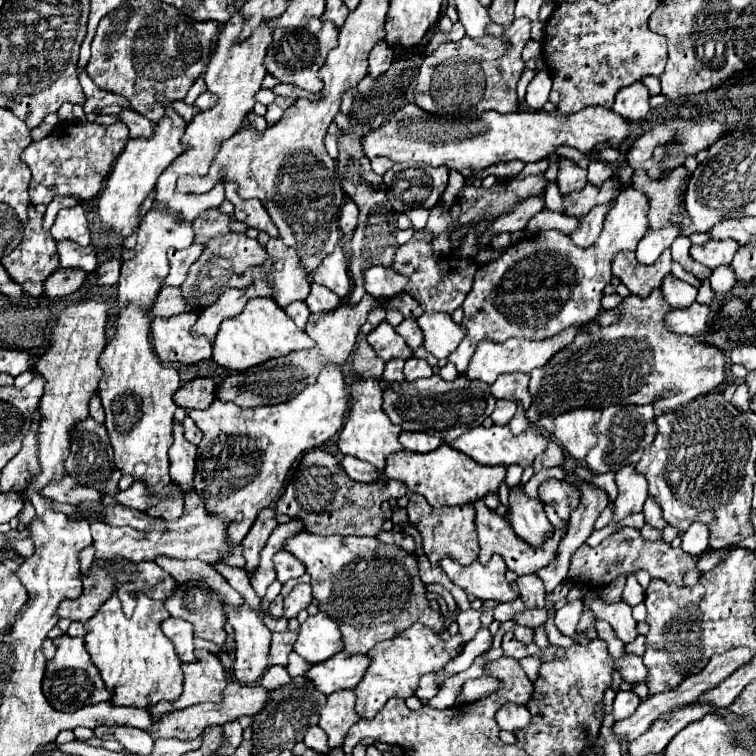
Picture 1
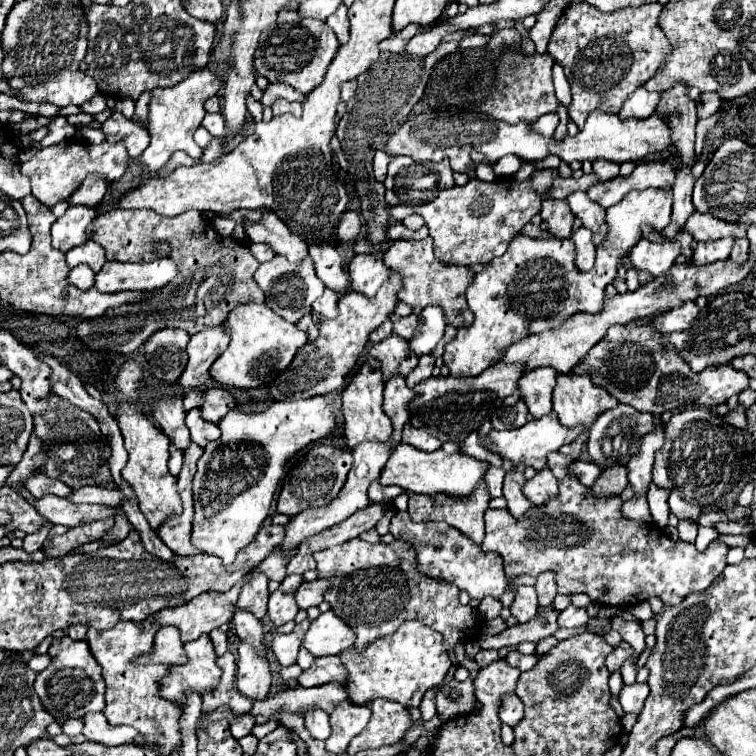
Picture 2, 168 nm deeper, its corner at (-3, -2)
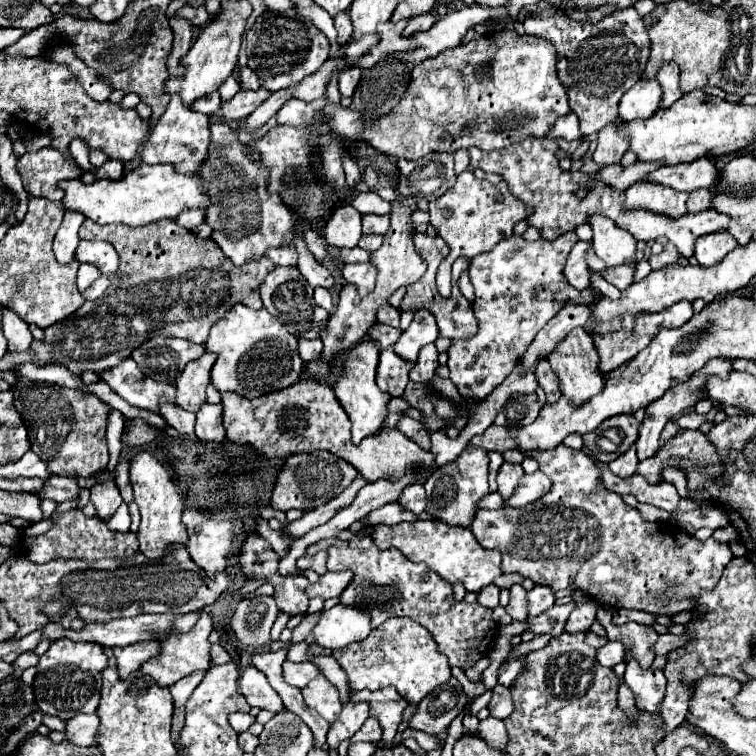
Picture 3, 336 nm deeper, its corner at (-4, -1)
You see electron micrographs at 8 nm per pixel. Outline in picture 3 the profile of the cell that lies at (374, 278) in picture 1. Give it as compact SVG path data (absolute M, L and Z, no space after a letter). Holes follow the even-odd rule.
M355 263L355 265L345 265L343 267L343 279L347 283L357 285L359 293L369 293L375 287L377 281L377 271L369 263Z

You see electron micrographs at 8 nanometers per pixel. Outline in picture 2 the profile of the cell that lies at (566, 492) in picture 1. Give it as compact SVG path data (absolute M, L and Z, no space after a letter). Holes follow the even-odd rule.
M544 468L536 472L532 480L526 480L522 492L530 502L534 502L536 506L542 506L546 504L546 500L552 500L558 496L558 480L548 468Z

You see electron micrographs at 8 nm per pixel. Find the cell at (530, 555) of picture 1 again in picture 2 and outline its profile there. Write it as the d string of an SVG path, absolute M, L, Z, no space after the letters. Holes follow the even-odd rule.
M558 452L548 456L548 468L558 478L560 494L558 498L532 508L530 514L526 514L526 518L516 520L508 510L494 510L494 508L486 510L486 516L484 516L486 538L480 548L484 552L496 552L502 556L508 580L512 580L518 574L538 576L540 572L554 570L556 580L562 582L560 594L584 592L596 604L606 604L606 606L624 606L624 604L634 606L638 602L648 600L650 596L658 596L664 604L676 606L682 602L684 596L706 590L716 580L716 576L724 570L728 546L714 540L704 552L698 552L694 544L688 544L682 540L674 542L666 536L664 530L658 530L652 524L624 518L620 514L620 506L622 506L620 496L614 496L608 500L594 498L586 486L582 486L574 476L568 474L570 464L572 460L568 460Z

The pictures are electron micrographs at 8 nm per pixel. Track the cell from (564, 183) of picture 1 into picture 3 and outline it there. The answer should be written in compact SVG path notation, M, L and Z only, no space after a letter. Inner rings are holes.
M589 217L589 225L593 227L593 249L595 253L611 267L637 263L635 257L635 239L625 229L619 229L607 217Z

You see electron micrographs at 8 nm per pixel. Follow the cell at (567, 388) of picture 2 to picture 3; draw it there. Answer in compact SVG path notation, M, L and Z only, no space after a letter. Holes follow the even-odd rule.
M579 327L579 329L573 329L563 341L559 341L559 345L551 351L551 357L547 357L547 361L551 363L551 369L553 373L559 377L561 381L561 393L565 397L571 399L573 405L581 405L585 401L589 401L593 395L601 393L603 391L603 383L605 383L605 377L599 373L597 365L599 365L599 357L595 353L595 347L593 347L593 341L591 341L591 335Z

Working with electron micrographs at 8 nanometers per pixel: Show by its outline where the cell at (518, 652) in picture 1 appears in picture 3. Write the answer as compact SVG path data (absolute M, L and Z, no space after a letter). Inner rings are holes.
M507 661L507 663L501 665L501 669L499 669L499 677L497 677L497 679L499 679L501 685L509 687L521 671L523 671L523 663L521 663L521 661Z

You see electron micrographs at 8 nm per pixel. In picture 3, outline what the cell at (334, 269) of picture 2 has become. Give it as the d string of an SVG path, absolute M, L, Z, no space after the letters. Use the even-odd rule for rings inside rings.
M307 231L305 233L305 243L307 243L307 249L313 253L313 257L317 261L321 261L325 255L327 255L327 245L323 241L323 237L317 233L317 231Z

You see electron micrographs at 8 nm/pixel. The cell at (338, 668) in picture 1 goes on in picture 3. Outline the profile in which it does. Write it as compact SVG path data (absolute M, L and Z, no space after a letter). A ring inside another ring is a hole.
M283 663L283 679L293 687L305 687L313 677L319 675L319 669L313 663Z

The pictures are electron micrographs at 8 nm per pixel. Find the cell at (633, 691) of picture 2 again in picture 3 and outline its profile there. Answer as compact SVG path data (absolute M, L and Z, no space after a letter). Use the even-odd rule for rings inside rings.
M635 659L627 663L625 683L635 693L635 701L639 709L659 713L659 703L665 697L665 675L661 669L643 669Z

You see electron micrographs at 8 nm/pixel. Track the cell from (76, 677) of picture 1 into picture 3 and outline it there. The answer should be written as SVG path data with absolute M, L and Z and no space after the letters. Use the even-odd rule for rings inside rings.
M59 639L51 643L47 653L37 663L37 675L33 681L33 693L39 709L63 721L71 719L75 713L95 713L101 697L99 673L105 667L107 667L107 655L103 653L101 645L75 643L69 639Z

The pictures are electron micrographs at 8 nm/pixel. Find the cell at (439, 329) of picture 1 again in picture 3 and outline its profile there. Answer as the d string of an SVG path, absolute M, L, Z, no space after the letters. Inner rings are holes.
M417 311L411 325L401 333L395 343L395 353L405 361L417 361L417 353L421 347L433 343L439 337L435 317L429 311Z

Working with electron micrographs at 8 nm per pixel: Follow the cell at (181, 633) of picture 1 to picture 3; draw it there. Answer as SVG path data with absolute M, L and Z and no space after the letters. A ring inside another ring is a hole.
M139 641L139 643L123 647L123 649L115 647L113 655L117 659L119 677L125 679L129 673L137 671L141 667L141 663L145 663L151 657L157 657L157 653L159 653L159 643L157 641Z

